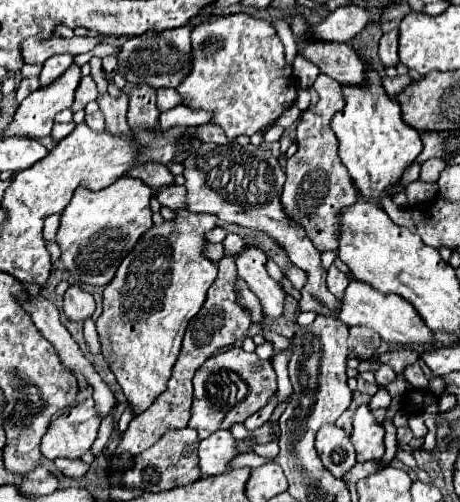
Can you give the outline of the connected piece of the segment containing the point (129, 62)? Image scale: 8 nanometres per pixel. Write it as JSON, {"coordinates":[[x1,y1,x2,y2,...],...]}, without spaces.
{"coordinates":[[182,25,176,29,166,29,162,33,148,31,144,35,128,39,122,45,120,71,128,77,128,83,132,85,148,83,156,89,158,87,178,87,178,83,182,83,182,79,190,71,190,51,192,51,190,33,192,33,192,27]]}

